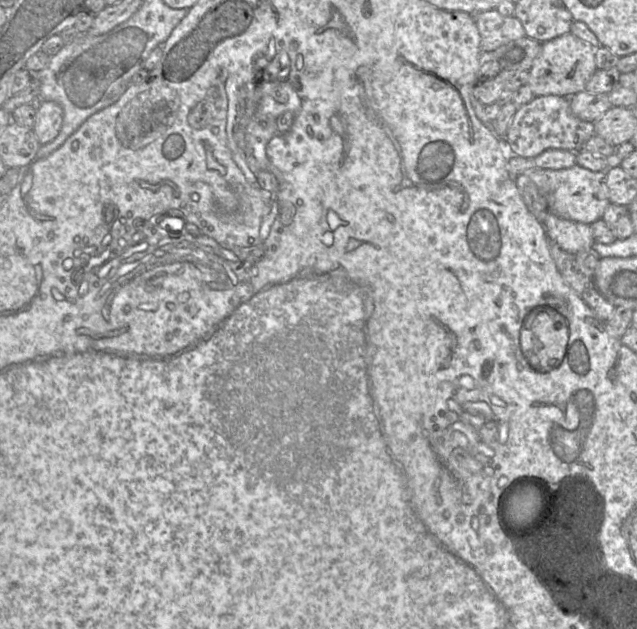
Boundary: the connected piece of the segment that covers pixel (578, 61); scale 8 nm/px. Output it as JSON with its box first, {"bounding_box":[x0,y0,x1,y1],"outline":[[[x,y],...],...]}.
{"bounding_box":[527,32,596,97],"outline":[[[569,32],[543,43],[541,53],[529,69],[527,84],[535,97],[551,94],[570,97],[585,90],[596,70],[596,48]]]}

